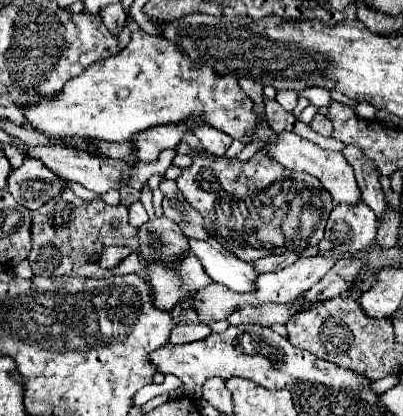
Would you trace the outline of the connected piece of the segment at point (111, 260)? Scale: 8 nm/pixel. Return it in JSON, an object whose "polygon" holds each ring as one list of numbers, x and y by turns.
{"polygon":[[106,247,106,249,102,251,102,255,100,255,94,263,98,263,102,269,114,269,114,267,118,267,118,265,126,259,126,255,130,255,130,253,132,253,130,247]]}

